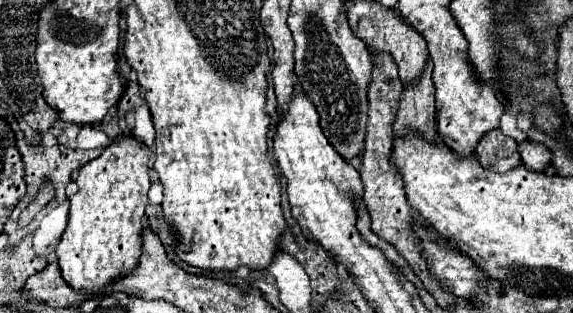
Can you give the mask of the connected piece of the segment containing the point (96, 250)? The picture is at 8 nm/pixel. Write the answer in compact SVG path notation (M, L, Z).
M121 133L103 153L83 165L75 179L79 191L71 197L69 223L57 245L63 279L79 291L101 291L119 275L127 275L141 255L141 227L149 191L149 161L153 151L135 135Z

